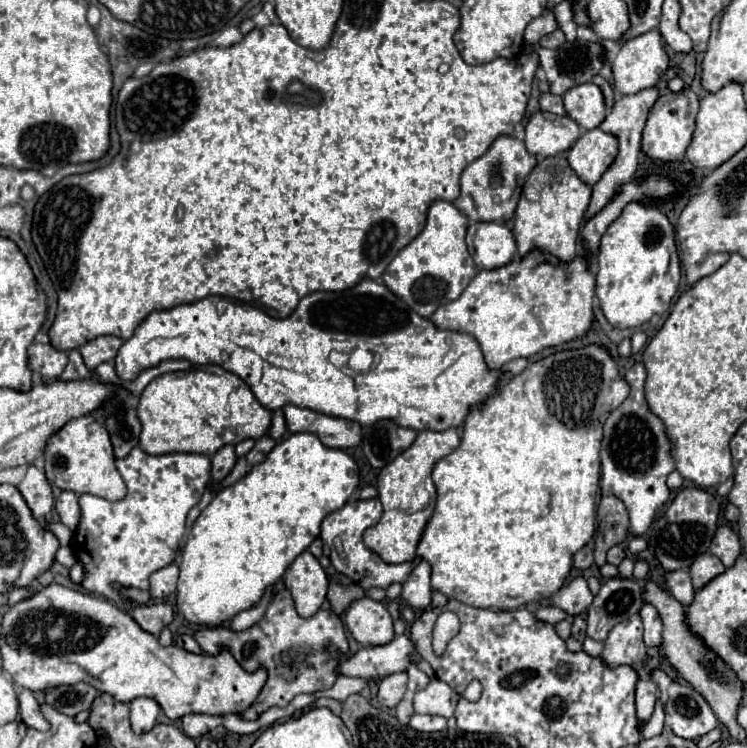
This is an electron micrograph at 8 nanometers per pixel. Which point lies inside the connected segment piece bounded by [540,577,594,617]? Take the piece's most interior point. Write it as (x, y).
(575, 598)

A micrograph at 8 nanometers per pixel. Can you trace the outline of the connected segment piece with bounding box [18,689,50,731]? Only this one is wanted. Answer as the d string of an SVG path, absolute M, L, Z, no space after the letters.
M22 689L18 693L18 703L20 703L20 721L26 727L38 729L38 731L48 731L48 721L42 717L38 701L34 699L34 693L30 689Z

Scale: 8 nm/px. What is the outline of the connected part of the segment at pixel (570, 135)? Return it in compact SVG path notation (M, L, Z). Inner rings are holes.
M536 111L526 123L526 149L532 155L558 155L568 151L580 137L580 127L568 115Z

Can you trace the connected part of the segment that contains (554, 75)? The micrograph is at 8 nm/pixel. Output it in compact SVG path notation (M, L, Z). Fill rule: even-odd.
M576 39L574 43L564 43L558 49L538 47L540 65L546 71L546 79L550 83L550 91L554 95L564 95L574 85L582 85L592 81L596 73L604 67L602 55L606 55L606 47L600 41L582 43Z

